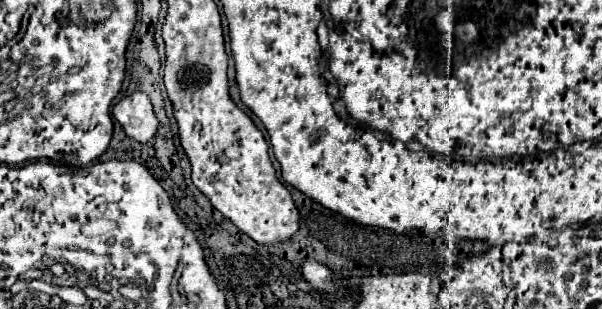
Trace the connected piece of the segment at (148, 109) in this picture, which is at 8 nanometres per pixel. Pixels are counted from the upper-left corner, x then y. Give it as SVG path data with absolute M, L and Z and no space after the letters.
M141 90L123 96L113 106L113 118L121 124L125 134L137 142L149 142L157 132L157 118L151 100Z

